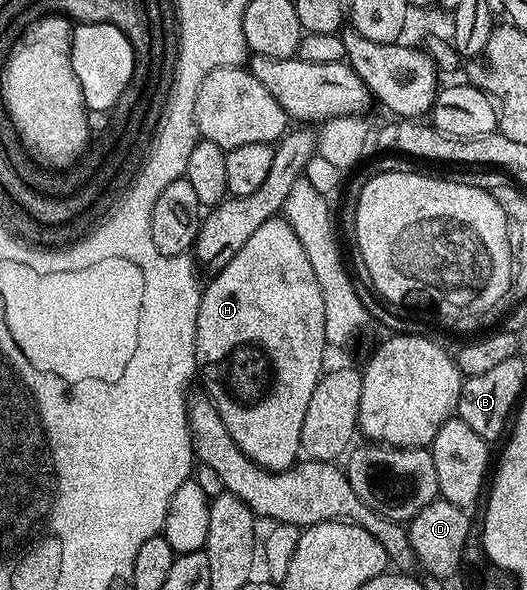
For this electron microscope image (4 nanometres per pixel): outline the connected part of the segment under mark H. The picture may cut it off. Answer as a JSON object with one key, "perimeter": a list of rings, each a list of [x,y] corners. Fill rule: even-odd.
{"perimeter":[[[281,215],[274,216],[268,222],[264,222],[264,226],[257,228],[256,234],[252,234],[252,238],[248,238],[248,242],[244,242],[244,246],[240,246],[236,258],[232,258],[232,262],[228,262],[228,266],[224,266],[219,272],[213,273],[211,280],[214,281],[203,287],[202,301],[198,307],[198,317],[196,318],[196,358],[198,359],[200,380],[202,376],[203,385],[201,384],[201,387],[216,406],[216,410],[220,410],[220,418],[224,418],[224,426],[228,426],[228,434],[232,434],[236,446],[240,450],[244,450],[246,457],[255,460],[259,466],[270,472],[283,472],[285,468],[291,468],[299,459],[300,432],[303,427],[304,414],[307,413],[312,390],[316,389],[316,384],[324,373],[322,363],[326,360],[328,343],[325,338],[324,305],[319,283],[316,282],[311,263],[308,262],[308,257],[304,254],[300,239],[297,238],[289,222]]]}

